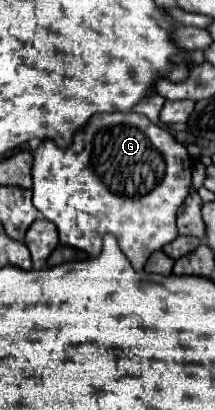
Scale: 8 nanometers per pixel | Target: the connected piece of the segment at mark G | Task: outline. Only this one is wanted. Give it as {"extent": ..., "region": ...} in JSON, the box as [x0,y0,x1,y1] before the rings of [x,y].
{"extent":[31,112,193,270],"region":[[[111,112],[105,116],[93,116],[87,130],[75,134],[69,148],[61,150],[53,140],[43,140],[33,152],[31,188],[32,203],[47,220],[57,226],[61,244],[85,250],[89,257],[101,254],[101,238],[105,232],[117,236],[119,248],[129,258],[135,270],[143,270],[149,254],[161,250],[177,236],[177,210],[189,196],[193,162],[187,148],[179,144],[169,130],[155,126],[147,116],[135,112]]]}

